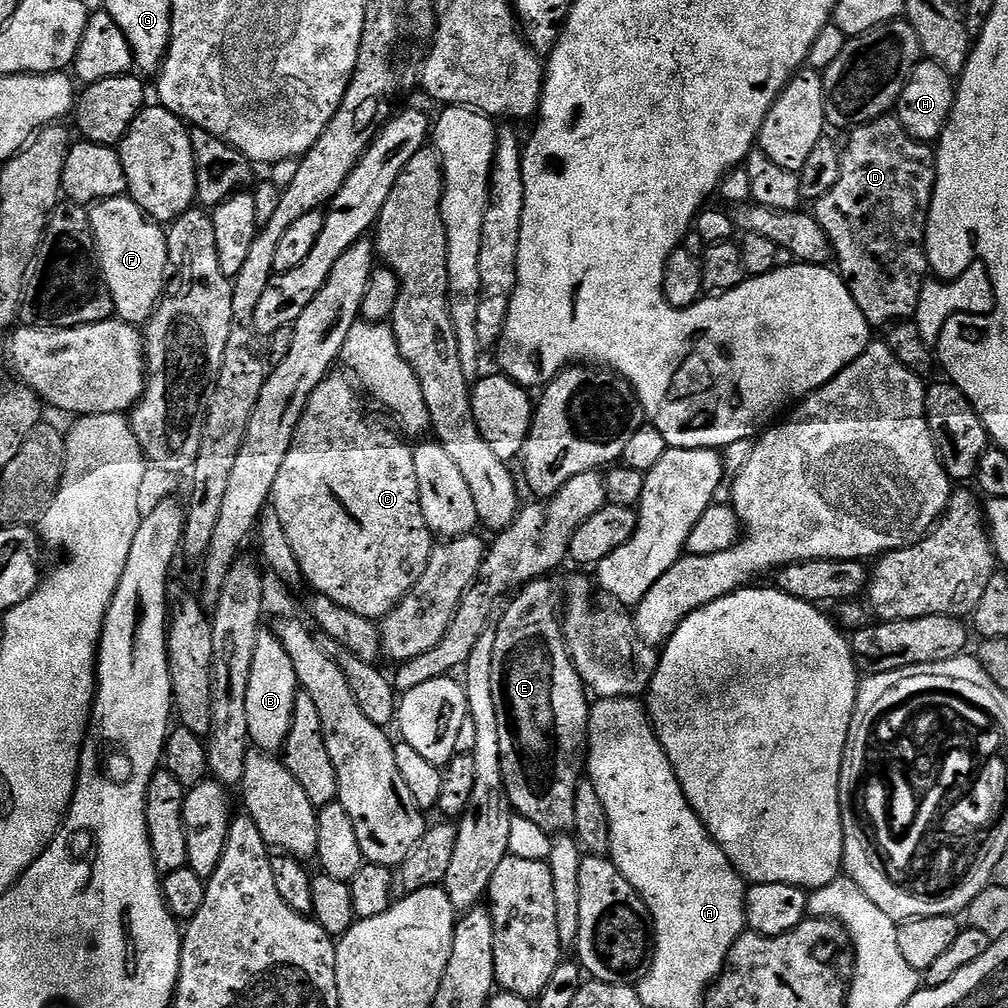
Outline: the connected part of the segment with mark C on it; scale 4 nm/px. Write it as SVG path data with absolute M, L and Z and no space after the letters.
M339 370L333 371L325 376L324 381L314 390L314 394L310 394L310 402L298 422L290 454L286 454L286 462L282 462L278 478L274 478L270 504L278 514L278 519L282 521L286 539L290 541L290 547L294 550L294 558L298 558L300 573L303 574L307 587L312 587L313 593L330 598L338 606L346 606L346 610L354 610L354 614L362 614L362 618L380 622L400 605L402 598L416 585L418 578L426 574L426 562L430 562L434 537L426 526L426 518L422 518L422 506L418 498L418 474L414 470L412 448L404 445L390 429L379 428L378 425L368 421L368 416L364 413L364 404L360 401L361 393L353 377L348 376L343 376Z

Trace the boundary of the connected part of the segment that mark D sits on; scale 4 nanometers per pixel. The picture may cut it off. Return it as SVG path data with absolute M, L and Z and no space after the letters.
M895 115L879 116L877 120L871 120L865 124L851 129L847 133L848 141L842 144L840 154L840 173L838 174L838 182L834 182L834 186L828 193L815 201L814 215L816 221L822 226L822 230L826 230L826 234L832 243L835 263L838 265L840 277L844 279L844 284L850 290L850 294L854 298L854 302L858 302L858 310L862 310L862 314L866 318L869 326L876 324L884 324L883 326L891 326L897 322L908 322L913 319L918 310L918 298L922 294L924 285L930 276L928 267L928 255L924 249L924 239L926 238L926 230L928 229L928 211L932 205L932 195L936 189L936 154L935 151L925 141L916 140L901 126Z

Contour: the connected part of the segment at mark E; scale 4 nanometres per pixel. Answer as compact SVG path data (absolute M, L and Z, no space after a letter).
M548 578L531 580L511 597L512 605L504 612L500 624L495 625L494 638L494 710L498 710L498 750L502 758L502 774L504 775L504 789L508 792L508 800L512 803L515 815L525 816L535 825L540 826L551 834L568 834L575 829L574 824L574 796L578 790L582 777L586 772L586 757L588 754L588 713L590 700L584 697L586 685L580 679L578 670L568 652L568 642L564 637L564 621L562 619L562 592L552 585Z

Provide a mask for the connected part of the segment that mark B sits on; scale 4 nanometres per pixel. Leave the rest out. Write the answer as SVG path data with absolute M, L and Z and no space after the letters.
M261 631L258 646L254 646L254 666L250 670L250 686L246 686L248 739L261 753L279 753L287 743L292 730L296 697L300 691L300 679L294 674L294 662L290 662L286 646L282 646L275 631Z

